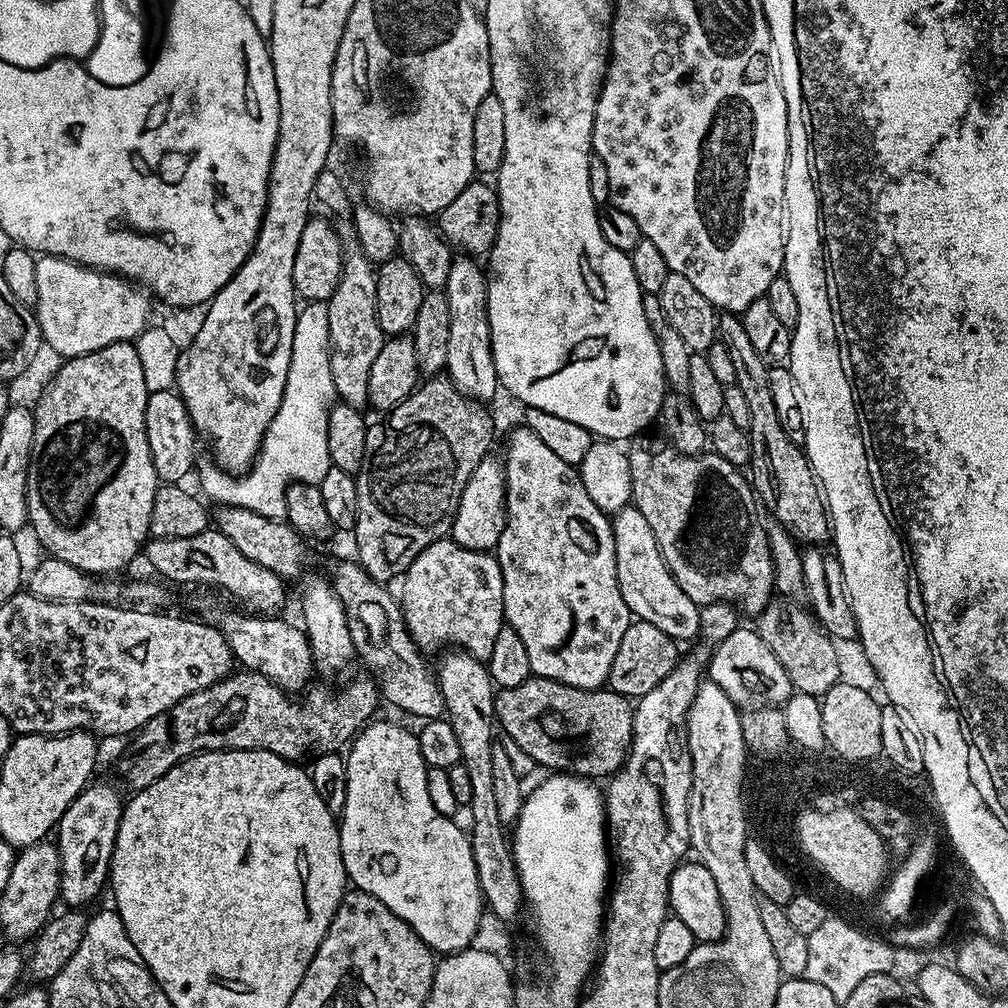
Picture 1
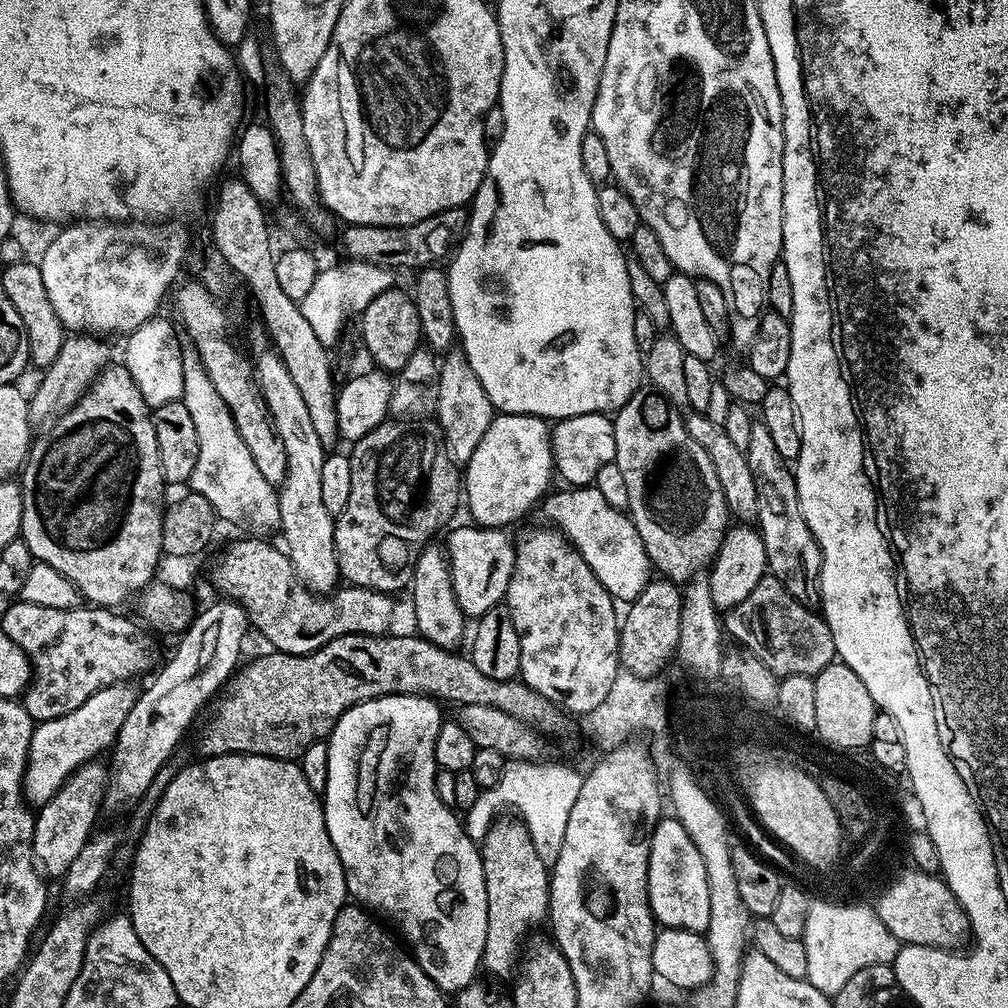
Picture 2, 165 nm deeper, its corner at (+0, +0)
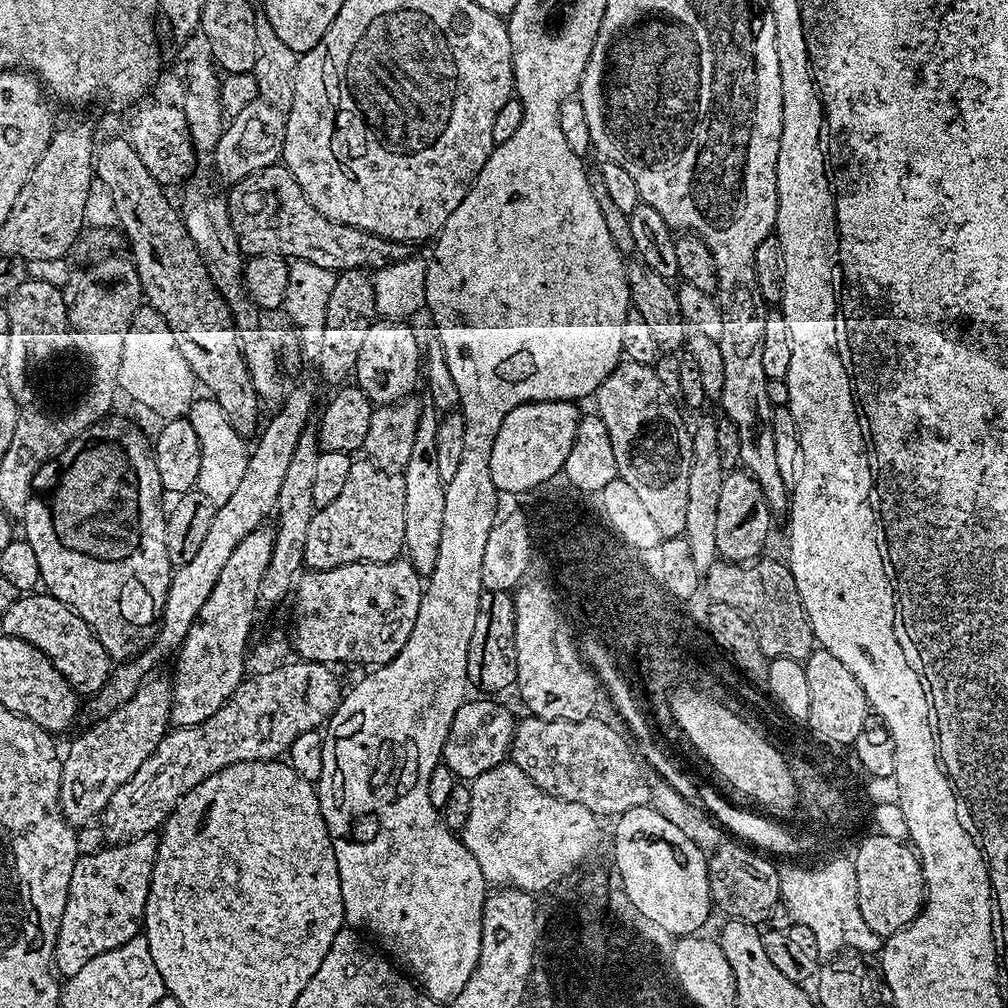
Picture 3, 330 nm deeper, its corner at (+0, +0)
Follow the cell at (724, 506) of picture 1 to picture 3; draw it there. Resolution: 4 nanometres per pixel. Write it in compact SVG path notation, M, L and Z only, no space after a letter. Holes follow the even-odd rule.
M629 359L621 362L606 378L606 382L602 382L602 386L594 393L595 400L595 411L602 418L602 422L606 422L610 446L614 446L617 477L625 480L638 493L638 499L646 505L646 510L654 518L661 535L665 538L683 536L686 526L686 500L690 490L688 479L692 461L692 434L689 425L684 425L684 420L680 417L681 409L677 401L666 394L653 365L639 364Z

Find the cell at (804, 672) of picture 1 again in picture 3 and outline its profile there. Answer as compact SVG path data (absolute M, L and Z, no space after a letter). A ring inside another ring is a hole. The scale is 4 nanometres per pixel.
M717 559L703 573L703 591L708 591L707 599L711 603L734 606L734 610L738 610L738 614L750 622L754 634L758 634L758 646L762 646L762 654L774 660L794 658L804 662L817 643L810 618L798 594L798 586L794 586L794 574L783 559L764 559L743 564L730 564L727 560Z

